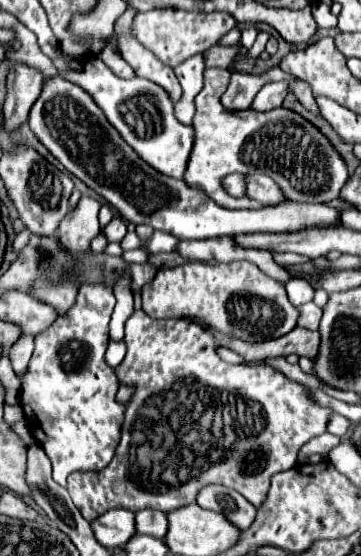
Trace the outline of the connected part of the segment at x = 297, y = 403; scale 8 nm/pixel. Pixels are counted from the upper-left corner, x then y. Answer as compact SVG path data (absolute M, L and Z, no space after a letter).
M135 311L127 323L125 323L125 345L127 345L127 353L123 357L123 361L115 367L115 375L119 379L119 385L127 385L133 387L133 397L127 401L125 405L125 421L121 427L121 441L115 449L115 461L111 459L111 463L101 469L101 471L75 471L73 475L69 475L67 479L67 489L69 495L75 503L75 507L81 511L81 515L87 521L97 519L99 515L103 515L109 509L129 509L129 511L141 511L141 509L159 509L159 511L173 511L179 507L185 507L189 503L195 501L195 495L201 487L209 485L209 483L217 483L217 485L225 485L231 487L235 491L239 491L251 505L261 507L261 503L265 501L267 489L269 489L269 479L273 473L291 469L295 465L295 457L297 451L313 437L325 433L327 427L327 419L331 415L331 411L325 411L323 407L317 407L309 395L305 395L307 387L287 379L281 371L277 371L275 367L247 367L247 365L229 365L225 361L221 361L215 355L215 343L213 343L213 335L209 335L205 329L201 329L195 323L189 323L189 319L153 319L149 315L145 315L145 311Z

